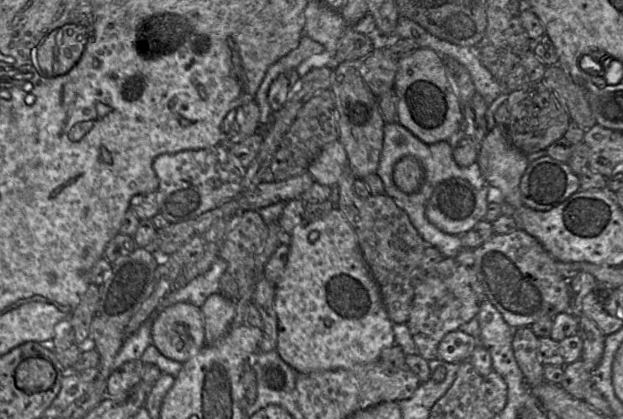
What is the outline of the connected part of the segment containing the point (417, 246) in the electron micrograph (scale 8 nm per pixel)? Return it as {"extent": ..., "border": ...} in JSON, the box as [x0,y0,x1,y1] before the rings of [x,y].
{"extent":[336,162,426,324],"border":[[[348,162],[348,169],[344,171],[337,182],[339,201],[336,207],[342,212],[357,235],[364,259],[379,285],[381,297],[390,320],[393,323],[406,324],[414,297],[414,287],[410,284],[410,276],[412,271],[420,265],[426,243],[411,223],[408,214],[398,207],[390,196],[384,193],[381,195],[371,194],[367,198],[362,198],[358,196],[354,190],[355,179],[355,176],[349,169]]]}

